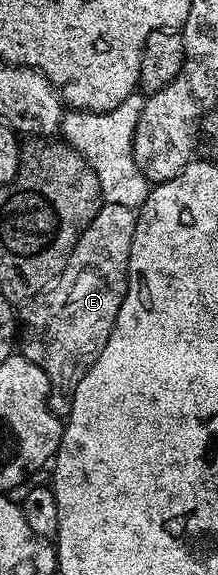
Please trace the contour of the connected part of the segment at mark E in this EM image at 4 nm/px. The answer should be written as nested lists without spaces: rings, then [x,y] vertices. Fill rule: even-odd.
[[[104,204],[99,209],[97,218],[89,222],[89,226],[81,234],[65,270],[50,288],[44,288],[22,305],[17,312],[17,348],[29,362],[41,366],[51,383],[51,412],[65,418],[71,412],[71,395],[75,392],[77,382],[97,362],[101,350],[105,350],[105,342],[109,342],[109,334],[117,322],[117,314],[121,310],[121,302],[127,293],[127,267],[129,254],[135,237],[136,209],[129,206]]]

